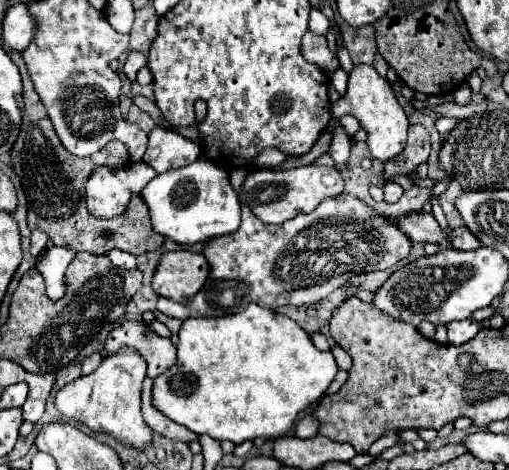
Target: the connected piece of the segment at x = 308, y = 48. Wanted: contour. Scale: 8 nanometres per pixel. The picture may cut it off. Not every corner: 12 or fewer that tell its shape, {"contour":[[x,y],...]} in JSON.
{"contour":[[306,30],[302,56],[328,76],[340,66],[328,48],[326,34]]}

